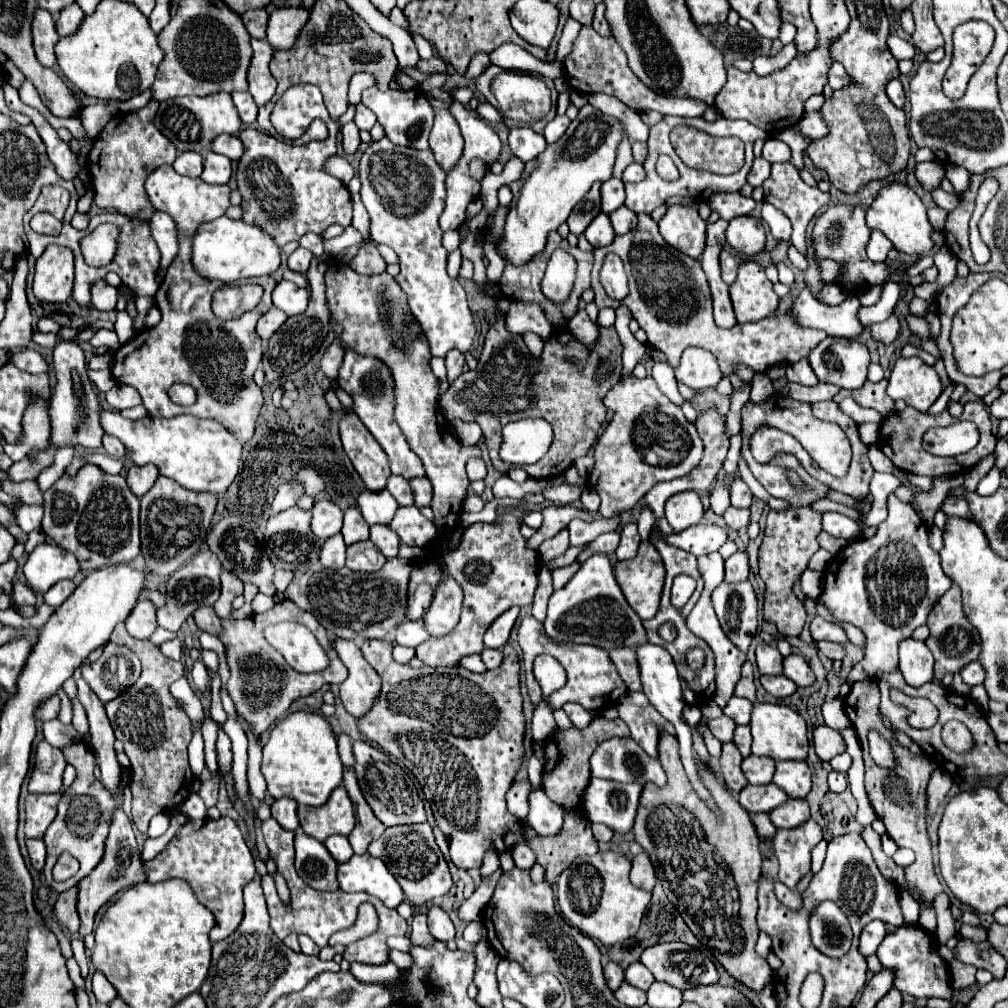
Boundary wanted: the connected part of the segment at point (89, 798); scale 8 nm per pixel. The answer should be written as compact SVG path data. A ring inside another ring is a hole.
M78 741L78 743L72 743L70 747L64 747L64 757L70 765L76 767L78 771L78 777L76 781L68 787L68 791L64 793L64 799L60 799L58 803L58 815L54 819L54 823L48 827L46 835L44 835L44 843L48 847L48 857L46 857L46 865L44 865L44 875L46 875L46 881L48 885L56 891L56 893L62 893L70 887L74 887L80 879L84 879L102 859L104 855L104 841L106 841L106 833L108 833L108 825L110 825L110 819L112 819L112 813L114 813L114 807L118 805L118 801L106 791L106 787L94 777L94 763L96 763L96 757L92 753L92 749L84 743L84 741ZM62 853L70 853L72 857L76 857L80 861L80 871L68 879L68 881L54 881L52 879L52 867L56 863L56 859L62 855Z

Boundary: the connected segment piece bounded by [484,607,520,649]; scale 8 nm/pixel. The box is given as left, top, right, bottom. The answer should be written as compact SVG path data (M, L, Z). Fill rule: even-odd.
M514 607L514 609L508 609L506 613L502 613L492 625L490 625L490 629L486 631L486 637L484 637L484 643L486 643L486 647L490 647L490 649L502 649L504 645L506 645L506 641L508 641L508 637L510 637L510 631L512 631L512 627L514 627L514 621L516 621L516 617L518 617L518 607Z

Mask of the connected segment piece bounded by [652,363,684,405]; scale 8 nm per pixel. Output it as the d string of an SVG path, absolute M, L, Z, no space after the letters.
M654 363L652 377L654 377L654 381L658 383L658 387L662 389L662 393L666 397L670 397L676 405L684 403L684 399L682 399L682 395L678 391L678 383L674 379L674 371L672 371L672 367L668 363Z

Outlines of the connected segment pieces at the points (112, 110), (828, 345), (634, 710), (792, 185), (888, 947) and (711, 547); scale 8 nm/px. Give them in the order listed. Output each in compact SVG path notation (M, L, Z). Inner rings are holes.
M144 91L136 97L132 97L130 101L108 101L108 103L96 103L96 105L88 105L82 111L82 125L88 133L88 139L74 139L70 141L70 149L74 153L78 153L78 149L84 143L90 143L92 139L98 137L98 133L104 129L104 125L118 113L128 113L128 111L138 111L140 107L144 107L148 101L152 99L150 91Z
M826 337L826 341L820 341L820 345L810 351L808 361L810 361L810 367L816 373L820 383L834 383L842 389L860 389L866 381L866 371L870 365L870 353L866 349L866 345L862 345L856 339L846 341L842 337L834 337L834 339Z
M642 691L626 693L616 701L620 719L630 727L632 739L650 755L658 757L658 727L664 727L668 733L675 735L674 726L656 713L656 709L646 701Z
M774 163L772 165L772 175L768 177L768 181L762 187L764 187L764 201L772 203L780 211L784 211L788 215L788 219L792 221L792 227L794 227L792 245L802 255L806 255L806 235L804 235L806 227L812 221L812 217L830 201L830 193L822 193L818 187L808 187L790 163Z
M900 925L884 937L876 955L882 967L894 971L894 987L900 989L902 993L914 999L938 997L950 1001L954 997L950 985L950 971L948 971L948 963L936 953L936 945L938 943L934 935L928 933L922 925Z
M698 523L686 531L680 533L662 533L660 529L652 529L650 535L664 539L668 545L674 545L678 549L684 549L696 557L718 551L722 543L728 539L728 529L714 525L714 523Z

